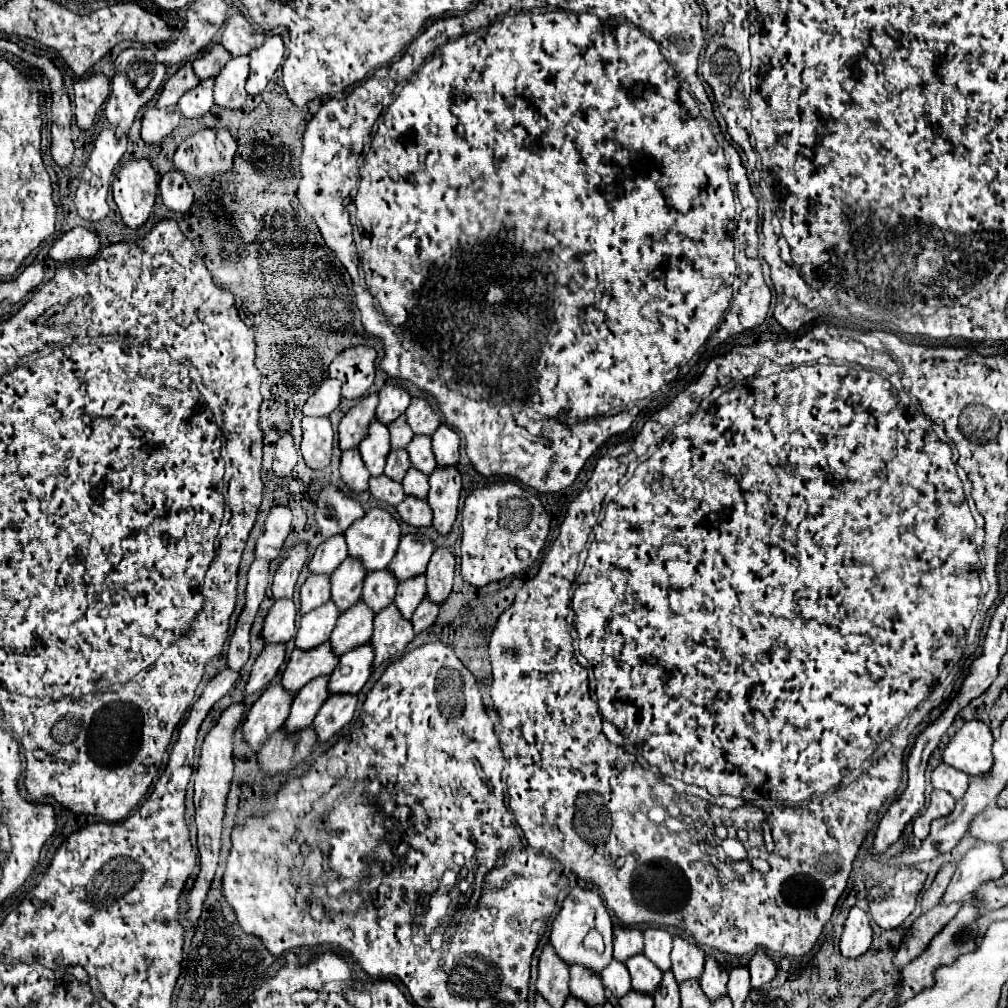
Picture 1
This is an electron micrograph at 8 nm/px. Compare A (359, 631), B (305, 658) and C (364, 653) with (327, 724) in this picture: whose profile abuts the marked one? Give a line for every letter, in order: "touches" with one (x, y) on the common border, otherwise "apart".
A: apart
B: apart
C: touches (344, 694)

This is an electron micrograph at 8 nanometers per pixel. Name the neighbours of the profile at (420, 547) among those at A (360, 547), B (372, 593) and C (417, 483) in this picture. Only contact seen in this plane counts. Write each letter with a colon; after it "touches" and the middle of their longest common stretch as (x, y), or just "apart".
A: touches (395, 553)
B: touches (392, 575)
C: apart

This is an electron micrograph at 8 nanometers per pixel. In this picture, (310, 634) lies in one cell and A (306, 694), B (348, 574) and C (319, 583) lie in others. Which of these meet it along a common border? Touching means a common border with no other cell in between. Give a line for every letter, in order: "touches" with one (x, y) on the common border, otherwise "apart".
A: apart
B: touches (336, 606)
C: touches (316, 608)

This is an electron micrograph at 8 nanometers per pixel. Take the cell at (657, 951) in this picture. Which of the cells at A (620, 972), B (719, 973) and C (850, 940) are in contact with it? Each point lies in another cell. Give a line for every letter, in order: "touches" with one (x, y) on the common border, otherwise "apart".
A: apart
B: apart
C: apart

